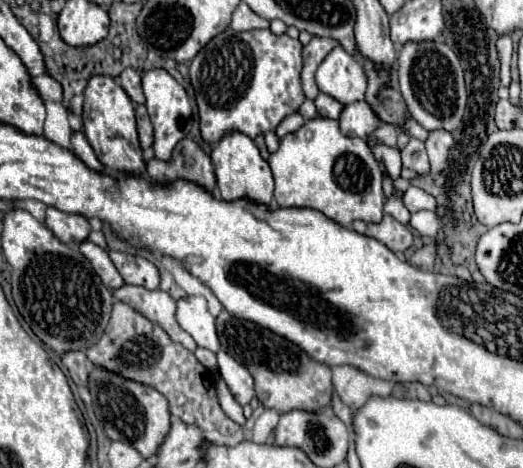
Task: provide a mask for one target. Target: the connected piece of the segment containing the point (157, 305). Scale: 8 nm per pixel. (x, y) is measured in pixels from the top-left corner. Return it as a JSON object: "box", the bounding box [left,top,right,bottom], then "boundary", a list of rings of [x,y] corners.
{"box":[115,285,197,352],"boundary":[[[123,285],[119,291],[115,291],[115,297],[127,305],[131,305],[135,311],[139,311],[143,317],[147,317],[151,323],[163,327],[163,331],[175,342],[194,352],[197,344],[194,339],[177,323],[175,309],[177,303],[173,297],[169,297],[165,291],[155,289],[147,291],[145,287],[135,285]]]}

